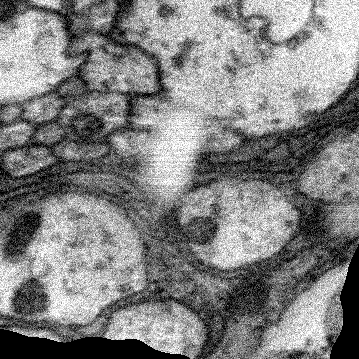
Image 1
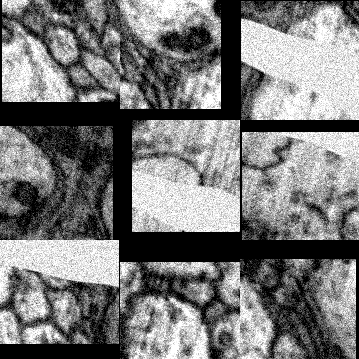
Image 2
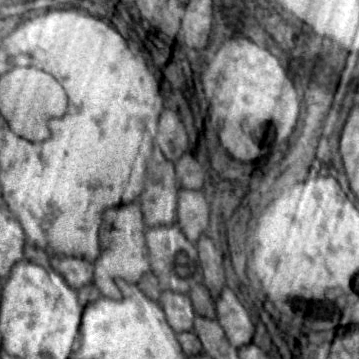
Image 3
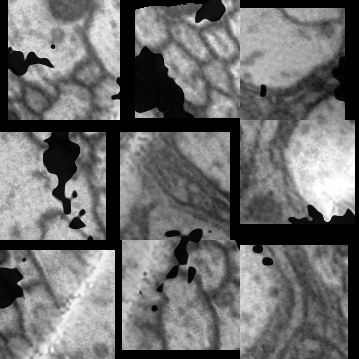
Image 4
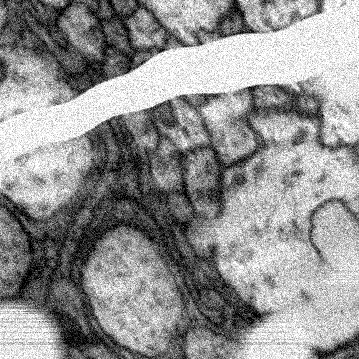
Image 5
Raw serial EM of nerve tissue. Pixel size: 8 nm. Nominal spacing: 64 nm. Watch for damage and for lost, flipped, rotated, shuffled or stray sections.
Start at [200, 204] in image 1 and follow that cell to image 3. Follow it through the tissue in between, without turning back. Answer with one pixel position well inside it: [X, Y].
[251, 96]

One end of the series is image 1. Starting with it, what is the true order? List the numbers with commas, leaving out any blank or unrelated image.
1, 3, 2, 5, 4

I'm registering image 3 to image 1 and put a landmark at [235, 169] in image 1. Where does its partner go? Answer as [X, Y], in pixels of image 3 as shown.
[196, 110]

